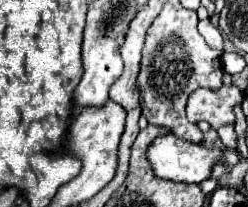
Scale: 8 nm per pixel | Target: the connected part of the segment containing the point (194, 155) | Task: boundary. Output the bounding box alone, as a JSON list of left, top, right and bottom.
[148,134,224,184]

